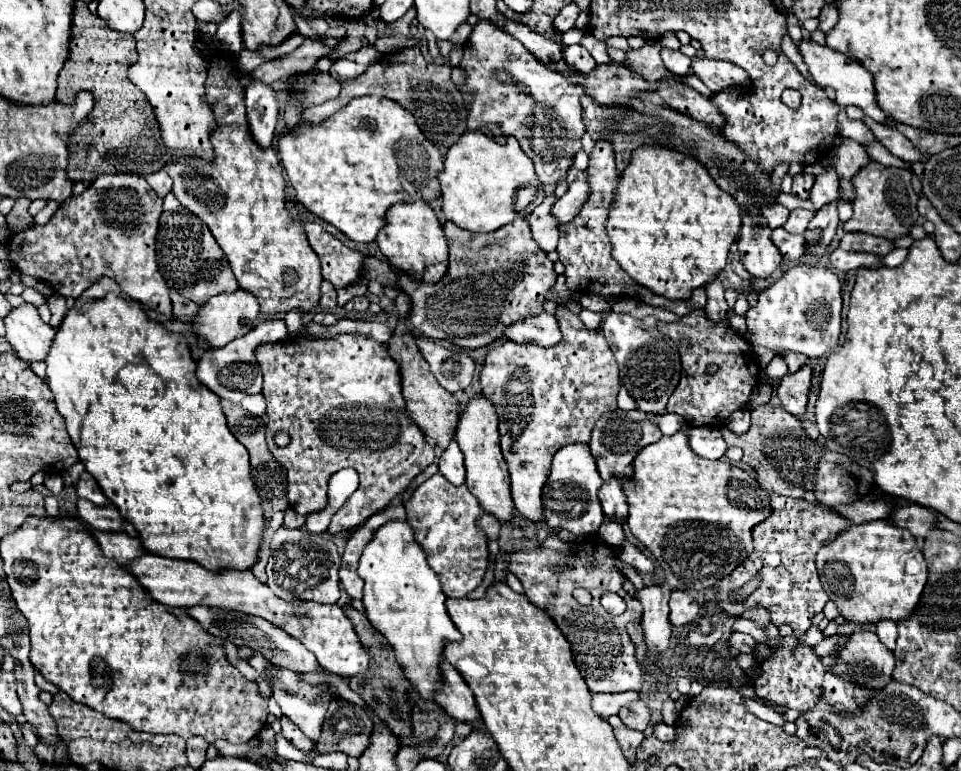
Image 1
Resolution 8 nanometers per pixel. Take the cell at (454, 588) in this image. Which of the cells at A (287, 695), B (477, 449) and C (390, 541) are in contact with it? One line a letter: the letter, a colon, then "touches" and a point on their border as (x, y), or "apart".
A: apart
B: touches (476, 497)
C: touches (426, 557)

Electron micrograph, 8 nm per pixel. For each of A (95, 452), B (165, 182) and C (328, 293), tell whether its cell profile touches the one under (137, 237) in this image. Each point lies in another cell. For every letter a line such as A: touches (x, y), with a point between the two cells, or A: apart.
A: touches (131, 298)
B: touches (153, 189)
C: apart

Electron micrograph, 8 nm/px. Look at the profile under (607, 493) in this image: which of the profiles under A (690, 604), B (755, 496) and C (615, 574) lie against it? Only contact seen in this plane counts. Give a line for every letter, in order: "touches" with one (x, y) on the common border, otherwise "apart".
A: apart
B: touches (625, 498)
C: apart

